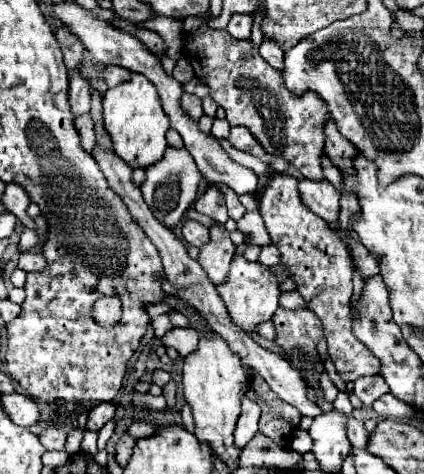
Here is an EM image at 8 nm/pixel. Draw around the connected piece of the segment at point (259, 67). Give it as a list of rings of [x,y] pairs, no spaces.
[[[207,27],[203,31],[197,29],[193,33],[187,33],[185,43],[183,43],[183,57],[195,69],[197,79],[203,81],[205,85],[209,85],[211,97],[217,101],[217,105],[227,111],[227,121],[231,127],[233,125],[249,127],[249,131],[253,131],[253,135],[257,137],[257,141],[261,141],[261,145],[265,147],[267,153],[291,161],[307,179],[313,179],[313,181],[323,179],[321,161],[319,161],[319,157],[323,155],[321,129],[331,115],[327,111],[325,101],[317,93],[305,91],[303,95],[295,95],[289,89],[285,89],[283,81],[281,81],[281,73],[259,55],[257,47],[253,47],[253,43],[249,39],[241,41],[241,39],[231,37],[225,29]]]

